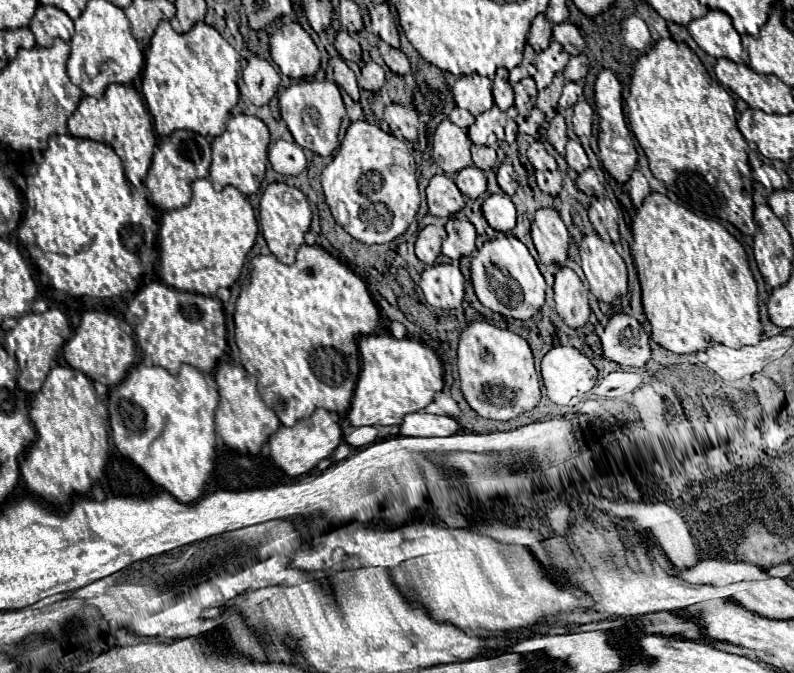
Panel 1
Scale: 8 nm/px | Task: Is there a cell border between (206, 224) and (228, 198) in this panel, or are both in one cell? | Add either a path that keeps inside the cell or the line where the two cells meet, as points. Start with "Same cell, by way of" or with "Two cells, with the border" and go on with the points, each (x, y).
Same cell, by way of (208, 226)

